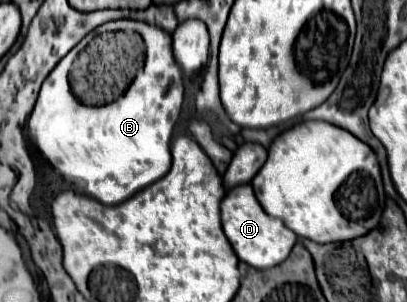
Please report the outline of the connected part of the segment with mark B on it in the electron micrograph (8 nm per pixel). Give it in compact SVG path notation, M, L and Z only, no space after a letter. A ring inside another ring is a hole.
M131 21L131 29L139 31L139 35L143 35L143 41L147 43L147 63L143 71L137 73L137 77L133 79L133 83L129 85L123 97L111 103L111 107L79 107L79 103L71 99L71 91L67 91L67 67L71 67L71 57L65 57L45 79L37 105L27 121L29 139L45 155L45 159L67 181L71 181L77 191L87 193L105 205L115 205L129 199L137 191L159 181L169 171L172 163L169 145L171 145L175 121L181 113L181 103L185 93L183 73L181 67L175 63L171 51L171 35L143 21Z

